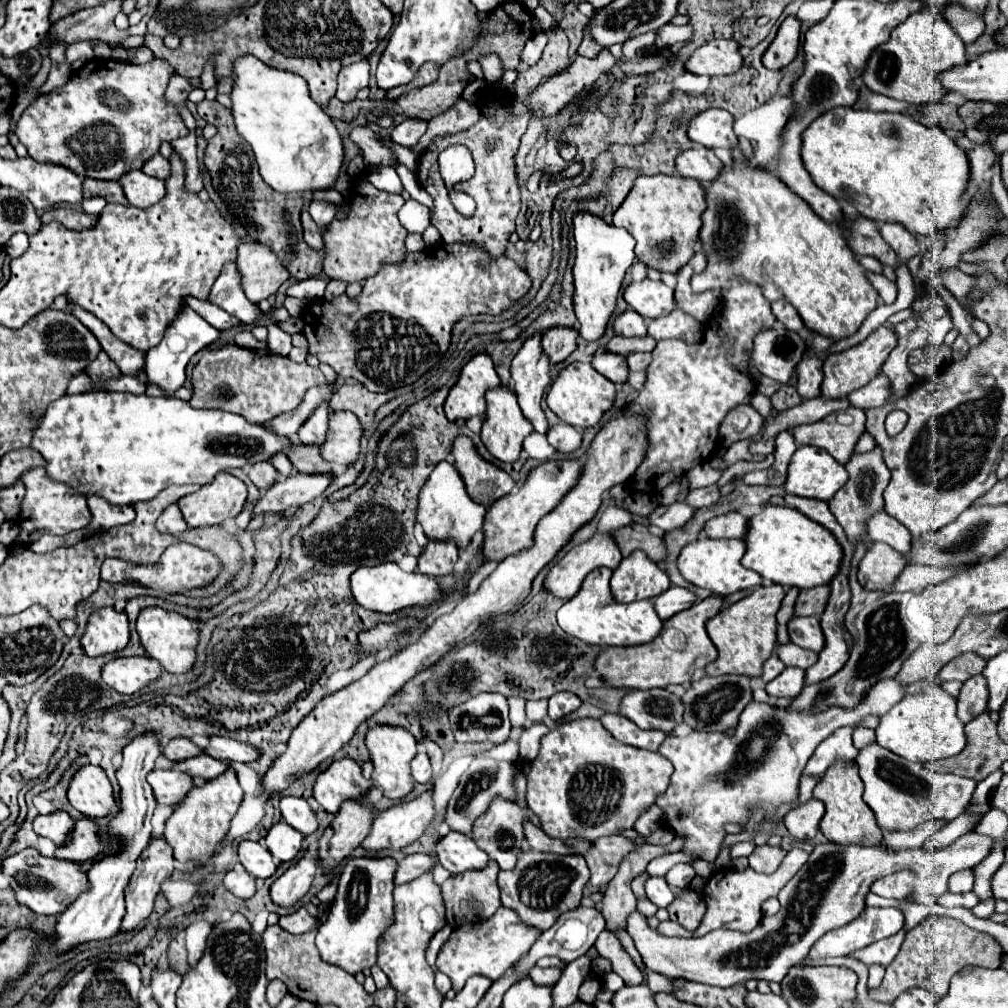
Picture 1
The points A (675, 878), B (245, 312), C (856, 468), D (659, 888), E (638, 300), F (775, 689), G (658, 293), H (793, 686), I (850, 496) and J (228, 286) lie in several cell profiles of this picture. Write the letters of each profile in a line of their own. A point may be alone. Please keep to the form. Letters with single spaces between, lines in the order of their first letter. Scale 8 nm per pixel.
A
B J
C I
D
E G
F H

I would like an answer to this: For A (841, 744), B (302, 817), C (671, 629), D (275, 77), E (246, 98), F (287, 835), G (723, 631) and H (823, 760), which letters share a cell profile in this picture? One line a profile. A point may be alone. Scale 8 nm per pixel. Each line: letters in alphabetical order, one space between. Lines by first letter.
A H
B
C
D E
F
G

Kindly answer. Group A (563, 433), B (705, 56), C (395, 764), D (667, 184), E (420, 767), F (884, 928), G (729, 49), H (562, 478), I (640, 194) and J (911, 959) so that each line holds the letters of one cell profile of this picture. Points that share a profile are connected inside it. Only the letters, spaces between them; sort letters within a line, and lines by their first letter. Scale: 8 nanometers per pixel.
A
B G
C
D I
E
F
H
J

